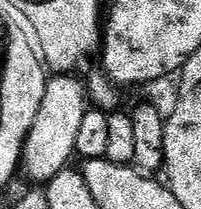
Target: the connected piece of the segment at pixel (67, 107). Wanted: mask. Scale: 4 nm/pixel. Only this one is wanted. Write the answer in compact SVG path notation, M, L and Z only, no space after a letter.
M55 74L48 79L45 96L41 98L41 110L37 110L37 118L33 118L33 126L29 130L27 141L23 143L21 168L23 172L27 171L29 179L39 183L36 185L43 186L48 180L57 178L57 174L61 174L61 170L65 170L76 159L77 133L88 110L89 93L82 79L79 81L75 74Z

